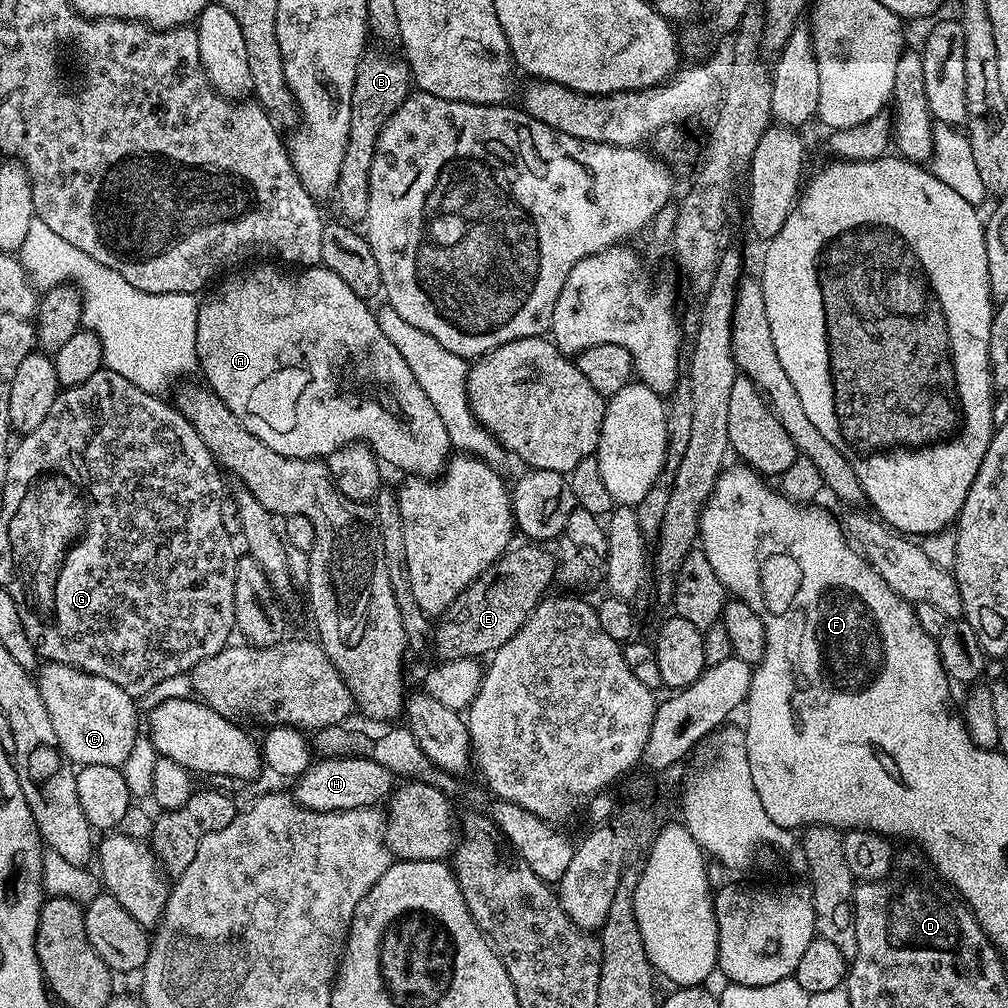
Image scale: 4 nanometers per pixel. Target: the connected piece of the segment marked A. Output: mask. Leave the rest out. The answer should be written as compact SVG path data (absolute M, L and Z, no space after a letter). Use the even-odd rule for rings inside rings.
M256 266L228 274L233 276L225 275L215 285L217 288L199 301L196 358L199 371L204 371L208 379L207 387L245 422L300 420L298 455L303 460L326 458L347 444L363 442L378 453L381 461L393 460L408 472L404 474L439 477L453 451L450 434L446 434L438 410L418 386L418 378L414 378L394 342L382 334L376 312L368 309L369 301L354 294L338 274L323 266L304 266L299 270L252 267Z

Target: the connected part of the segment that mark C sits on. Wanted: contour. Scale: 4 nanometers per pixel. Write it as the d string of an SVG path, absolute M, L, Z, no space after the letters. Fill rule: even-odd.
M43 663L34 679L50 715L56 743L67 761L76 762L75 765L81 767L123 767L131 747L140 736L137 703L133 697L106 678L64 663Z

